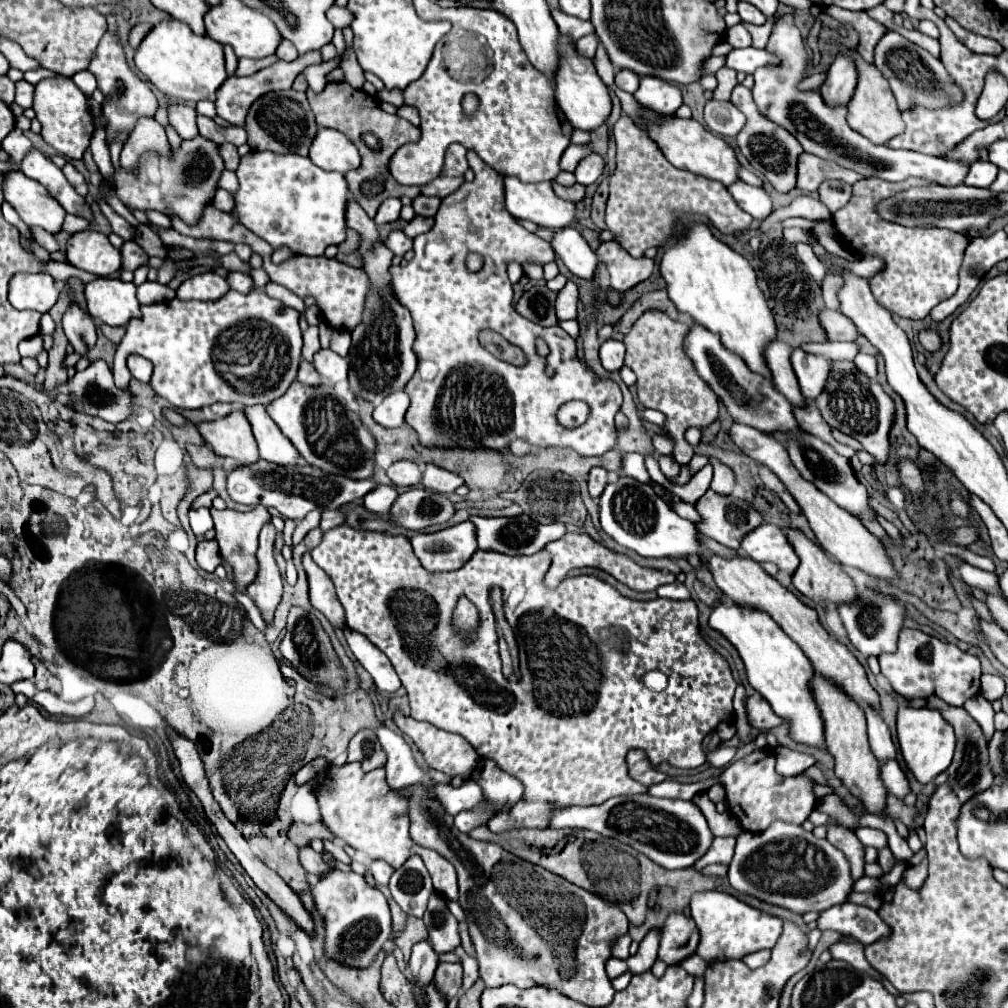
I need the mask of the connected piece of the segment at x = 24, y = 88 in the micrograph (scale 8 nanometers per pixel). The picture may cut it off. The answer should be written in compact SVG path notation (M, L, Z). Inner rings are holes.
M20 79L16 83L16 103L26 109L26 107L32 107L32 93L34 93L34 85L30 85L28 81Z

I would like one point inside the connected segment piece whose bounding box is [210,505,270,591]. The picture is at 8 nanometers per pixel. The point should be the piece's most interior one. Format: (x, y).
(237, 533)

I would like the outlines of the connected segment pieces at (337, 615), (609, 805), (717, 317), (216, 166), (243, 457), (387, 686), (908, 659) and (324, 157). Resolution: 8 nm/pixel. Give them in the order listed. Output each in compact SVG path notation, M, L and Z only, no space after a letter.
M310 551L302 555L302 565L308 577L308 599L314 609L318 609L336 629L344 629L344 609L334 593L330 577L314 563Z
M646 793L612 797L602 805L590 805L590 807L572 805L566 809L550 809L550 829L562 829L562 827L590 829L604 837L618 839L620 843L630 845L638 853L644 853L664 869L692 867L714 841L706 817L692 801L658 799Z
M694 223L674 247L666 249L660 261L660 273L666 279L670 301L680 313L690 315L696 325L718 333L722 345L742 355L750 371L770 377L764 351L770 341L776 341L776 325L748 259L718 241L706 225Z
M198 135L192 140L183 140L182 147L178 151L174 151L172 161L168 161L166 157L156 157L156 155L148 153L148 155L144 155L142 163L138 165L138 169L134 173L124 171L124 169L120 169L116 173L116 195L128 207L134 207L134 209L140 209L140 211L146 211L146 209L156 209L156 211L162 211L162 213L170 211L170 213L178 215L180 219L184 219L186 223L196 223L200 219L200 215L202 215L204 205L208 201L212 201L218 177L220 177L220 173L224 169L222 159L218 155L218 147L218 144Z
M240 407L226 417L196 423L196 427L214 451L218 455L232 457L236 461L234 465L250 465L258 459L258 449L250 423Z
M344 629L344 635L346 635L350 651L356 655L360 665L364 665L364 669L372 675L378 691L386 691L386 693L398 691L400 679L398 679L392 663L388 661L388 657L376 645L372 645L362 633Z
M902 629L900 639L898 639L898 649L894 653L884 653L882 657L878 657L878 661L880 661L882 675L890 681L892 689L906 699L926 699L928 695L936 693L950 705L964 705L970 697L980 693L980 661L978 661L978 657L974 657L966 651L960 651L956 645L944 643L918 629Z
M320 127L312 145L308 157L314 165L326 169L326 171L340 171L346 173L350 169L356 169L360 165L358 149L350 143L350 139L334 129Z

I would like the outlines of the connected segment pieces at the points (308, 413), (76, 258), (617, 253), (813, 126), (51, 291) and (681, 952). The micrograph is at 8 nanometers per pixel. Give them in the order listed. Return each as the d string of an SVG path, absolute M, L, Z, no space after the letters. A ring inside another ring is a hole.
M296 379L282 397L266 405L266 411L310 465L352 479L366 479L372 475L372 457L376 453L374 437L362 425L358 413L354 413L332 387L308 387Z
M78 231L66 243L68 263L98 277L108 277L120 269L120 251L110 245L100 231Z
M616 241L600 243L596 253L610 271L610 285L618 291L626 291L626 289L634 287L636 283L646 281L652 275L652 269L654 269L652 259L648 259L648 257L634 259Z
M790 13L776 17L774 33L770 35L766 51L780 57L780 63L766 65L754 71L756 83L752 87L752 95L754 95L756 107L764 117L768 117L776 125L782 125L788 133L792 133L800 141L806 153L814 153L816 157L830 159L840 167L852 169L864 177L880 177L886 181L902 181L910 175L924 177L946 187L960 185L964 181L966 177L964 165L958 165L956 161L944 161L940 157L914 153L914 151L900 151L900 149L890 149L886 145L874 145L866 137L850 129L844 117L846 107L832 109L822 101L818 91L800 91L798 85L806 79L808 53L806 53L800 29L794 25L794 17Z
M16 273L10 279L8 301L16 309L34 309L48 313L56 303L60 285L48 273Z
M672 913L662 925L658 957L668 965L676 965L696 951L698 941L700 935L696 923L682 913Z

